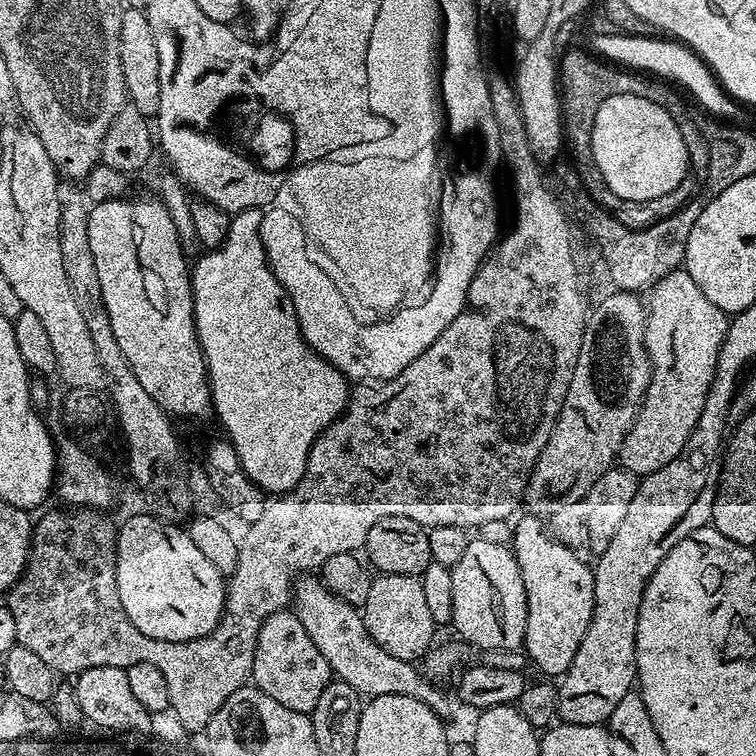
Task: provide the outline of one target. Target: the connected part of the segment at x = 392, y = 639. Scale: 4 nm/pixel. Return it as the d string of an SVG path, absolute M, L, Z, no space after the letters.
M377 575L370 586L370 594L366 594L362 615L370 638L378 642L386 654L394 654L394 658L416 662L433 647L438 625L430 618L422 582L415 576Z

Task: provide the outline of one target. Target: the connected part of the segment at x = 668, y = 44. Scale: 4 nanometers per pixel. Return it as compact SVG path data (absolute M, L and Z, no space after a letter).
M605 32L591 37L593 44L591 47L597 55L600 55L611 63L636 72L669 80L675 82L677 85L682 84L688 91L694 94L697 102L702 107L713 113L711 114L713 117L736 124L741 123L744 112L746 112L745 107L733 100L724 91L719 81L712 75L712 71L708 65L688 45L681 44L679 41L670 38L657 37L650 38L648 36L632 36L630 34L611 34L611 32Z

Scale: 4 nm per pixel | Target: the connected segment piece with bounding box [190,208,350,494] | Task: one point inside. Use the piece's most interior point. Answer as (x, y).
(272, 392)

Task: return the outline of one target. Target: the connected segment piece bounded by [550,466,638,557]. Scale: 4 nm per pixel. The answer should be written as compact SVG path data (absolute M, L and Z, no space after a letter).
M619 466L609 468L608 472L602 474L600 481L585 496L578 498L578 502L573 502L570 506L562 506L562 510L558 510L551 516L551 535L565 548L569 548L574 553L588 554L584 552L592 552L593 557L600 556L606 550L606 546L610 546L610 538L614 538L614 534L618 534L618 525L626 518L626 510L629 508L632 499L634 499L637 487L637 477L633 476L631 472L626 472Z

